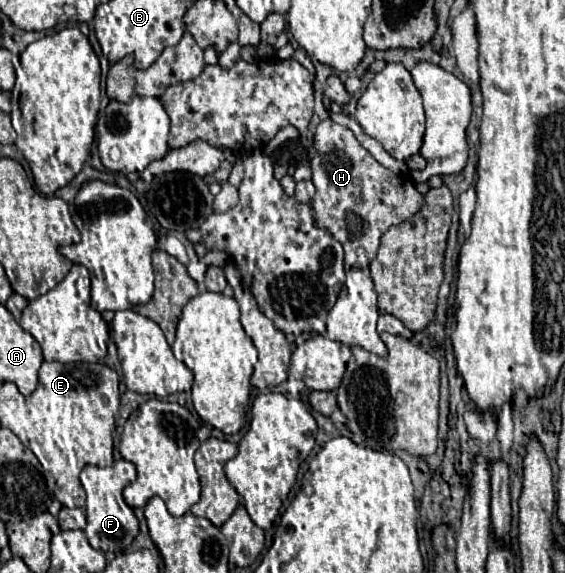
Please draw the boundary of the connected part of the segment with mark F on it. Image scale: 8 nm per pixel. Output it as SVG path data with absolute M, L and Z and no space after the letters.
M125 459L116 460L113 467L93 467L87 465L81 471L81 483L87 491L87 527L85 535L93 549L99 549L103 553L115 553L119 555L123 549L131 545L135 535L139 533L139 523L133 513L133 509L123 501L123 487L135 480L137 471L135 465Z

